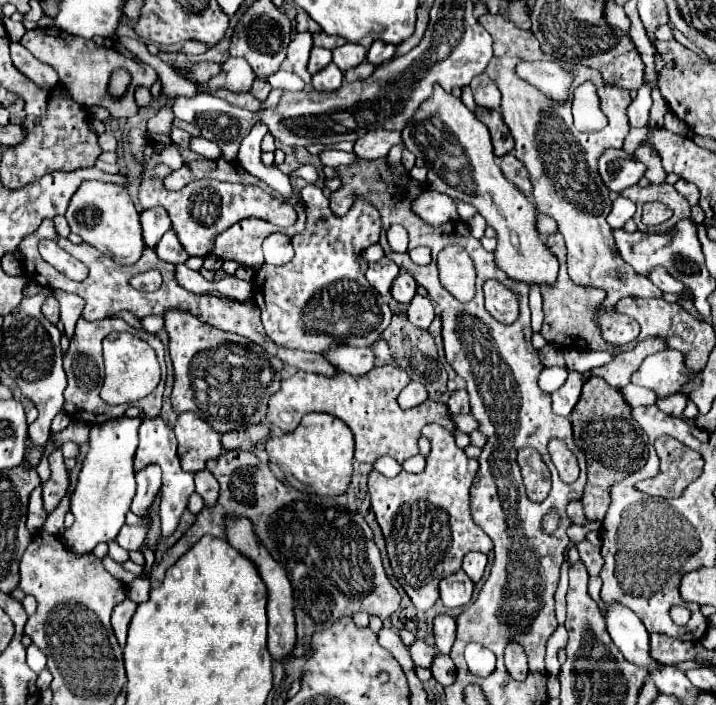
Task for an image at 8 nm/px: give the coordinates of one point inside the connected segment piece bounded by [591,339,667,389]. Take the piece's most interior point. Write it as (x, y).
(617, 373)

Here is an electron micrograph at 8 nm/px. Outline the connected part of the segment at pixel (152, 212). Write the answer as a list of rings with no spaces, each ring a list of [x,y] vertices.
[[[151,207],[141,213],[143,241],[147,247],[155,247],[155,243],[163,237],[167,229],[171,229],[171,219],[163,207]]]

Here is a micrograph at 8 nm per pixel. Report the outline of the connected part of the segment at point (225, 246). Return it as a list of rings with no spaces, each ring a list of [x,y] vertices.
[[[245,219],[231,225],[217,237],[213,255],[217,255],[219,259],[237,259],[247,267],[259,267],[263,263],[261,243],[267,235],[281,231],[287,237],[293,237],[303,229],[305,229],[303,219],[297,219],[293,227],[275,227],[261,219]]]

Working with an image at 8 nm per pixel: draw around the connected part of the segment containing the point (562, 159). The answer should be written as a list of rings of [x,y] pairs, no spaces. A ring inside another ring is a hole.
[[[485,13],[477,19],[493,37],[495,55],[489,61],[485,73],[495,81],[501,91],[501,115],[515,139],[513,155],[525,165],[529,171],[529,179],[533,183],[533,201],[539,213],[547,213],[559,225],[559,233],[567,245],[567,265],[569,277],[575,285],[581,287],[597,287],[607,293],[607,301],[615,305],[619,299],[637,295],[637,297],[661,297],[663,293],[641,275],[635,275],[627,263],[623,263],[615,239],[613,229],[607,227],[605,217],[611,211],[611,191],[603,183],[597,161],[607,149],[621,149],[623,139],[629,131],[627,107],[631,105],[631,95],[627,89],[613,87],[603,81],[599,71],[584,65],[574,65],[573,83],[569,91],[570,98],[565,103],[555,103],[543,91],[539,91],[529,81],[521,79],[515,67],[521,61],[554,60],[553,55],[543,55],[539,51],[539,41],[531,35],[531,31],[517,29],[509,19],[501,15]],[[585,81],[593,81],[597,85],[597,93],[601,97],[601,109],[609,119],[609,125],[593,135],[583,135],[573,127],[572,100],[573,91]]]

